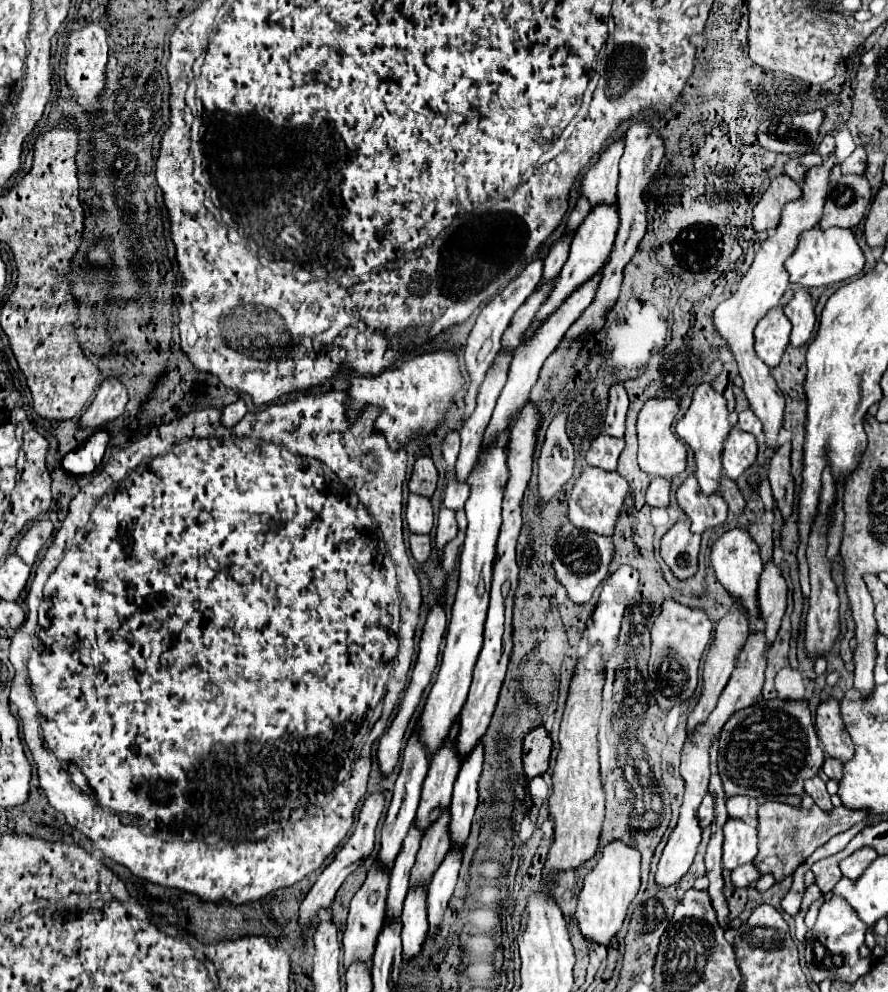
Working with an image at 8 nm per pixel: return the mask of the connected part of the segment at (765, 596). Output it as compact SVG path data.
M771 561L769 565L765 565L761 579L759 579L759 589L757 589L757 607L761 607L761 619L765 619L767 649L771 647L781 627L781 619L785 613L785 601L787 601L785 579L781 577L779 567Z

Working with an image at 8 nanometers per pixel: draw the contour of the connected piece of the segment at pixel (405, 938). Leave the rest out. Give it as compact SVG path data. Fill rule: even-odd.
M413 889L407 893L403 907L403 929L401 929L401 945L403 945L403 963L413 959L417 951L421 951L421 943L425 943L427 935L427 911L425 911L425 889Z

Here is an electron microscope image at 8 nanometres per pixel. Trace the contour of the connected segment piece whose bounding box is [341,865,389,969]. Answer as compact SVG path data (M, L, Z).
M375 865L371 867L371 871L367 873L367 879L363 883L363 887L355 893L353 901L351 901L351 909L347 915L347 925L343 931L343 967L349 969L353 963L369 963L371 965L371 957L373 957L373 947L377 945L377 935L381 935L381 923L385 917L385 899L387 899L387 887L389 887L389 873L387 871L379 871L375 869Z

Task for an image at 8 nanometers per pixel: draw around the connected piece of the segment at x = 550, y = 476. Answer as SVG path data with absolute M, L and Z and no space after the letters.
M565 407L557 415L545 435L539 455L539 497L549 501L573 475L573 445L565 433Z

